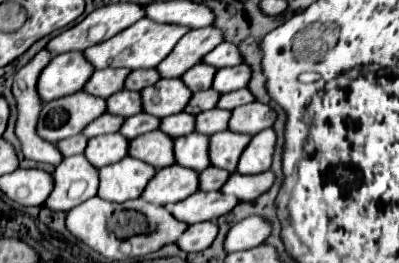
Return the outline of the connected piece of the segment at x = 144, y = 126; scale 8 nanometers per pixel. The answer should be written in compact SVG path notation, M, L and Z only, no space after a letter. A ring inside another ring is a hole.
M136 114L136 116L130 116L126 118L124 126L120 128L120 132L126 136L126 138L136 138L140 134L146 134L146 132L152 132L160 126L160 118L156 116L150 116L150 114Z

